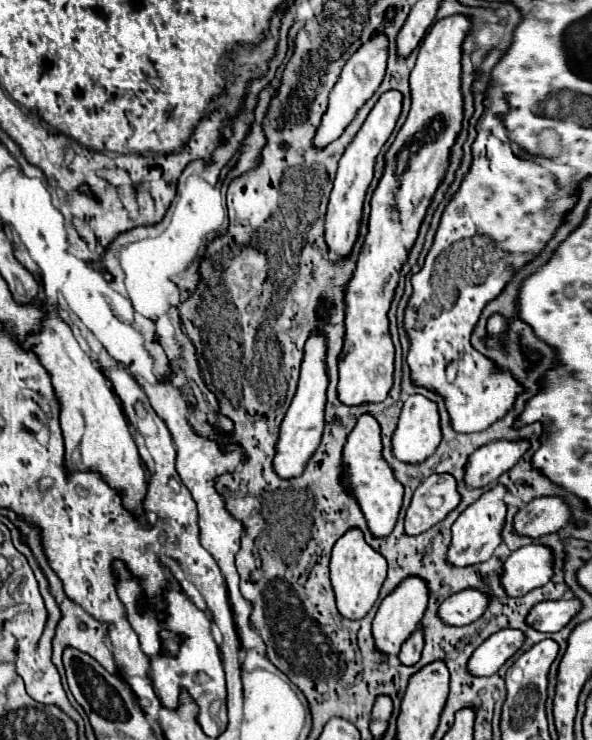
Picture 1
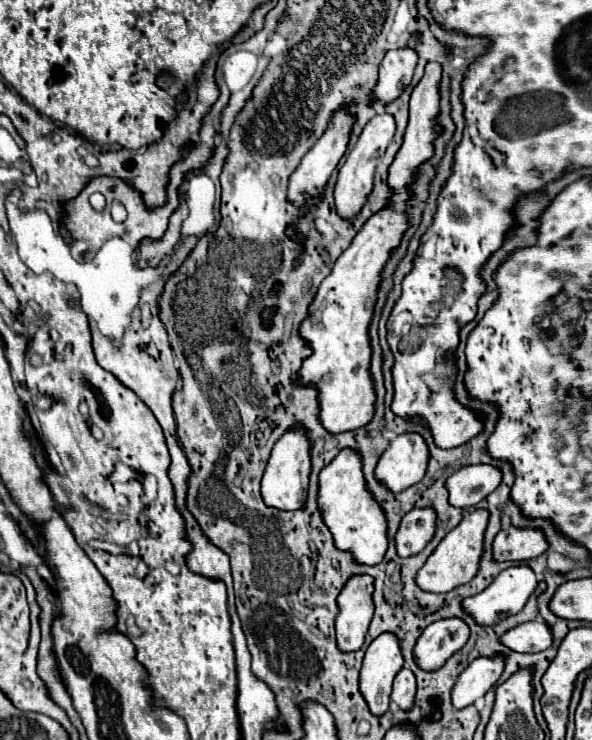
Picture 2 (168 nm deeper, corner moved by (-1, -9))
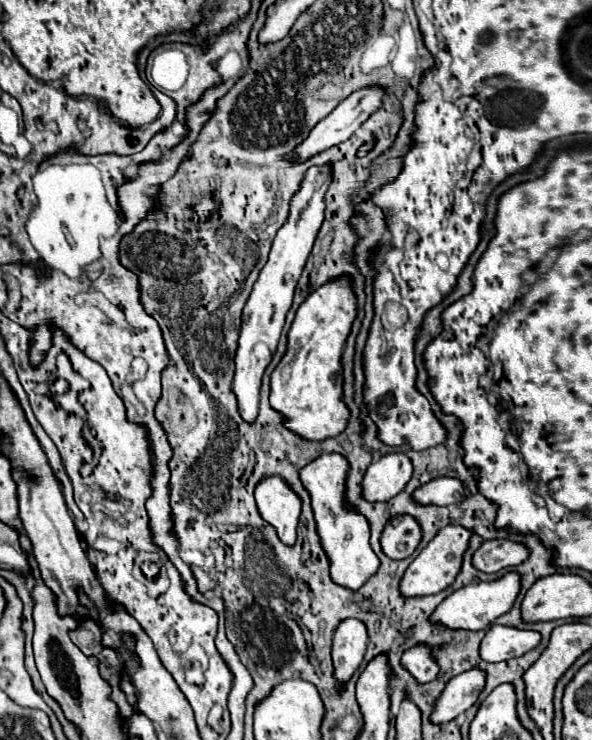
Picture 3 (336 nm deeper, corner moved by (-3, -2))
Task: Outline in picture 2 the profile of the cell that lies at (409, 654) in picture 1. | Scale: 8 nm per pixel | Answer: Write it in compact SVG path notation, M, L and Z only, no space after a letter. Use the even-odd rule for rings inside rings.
M403 667L395 681L393 681L393 693L391 699L401 707L401 709L409 709L413 705L413 697L415 697L415 675L411 669Z

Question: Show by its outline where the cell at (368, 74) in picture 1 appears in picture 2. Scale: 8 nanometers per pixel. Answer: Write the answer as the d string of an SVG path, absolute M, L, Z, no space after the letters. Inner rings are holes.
M347 103L341 105L327 123L325 133L319 137L319 141L307 151L307 155L301 159L299 167L293 171L291 179L289 179L289 199L293 199L293 203L297 205L305 205L305 203L317 203L317 197L321 195L321 191L325 189L329 175L333 173L333 169L337 167L339 159L343 157L343 153L347 151L349 145L349 137L351 137L351 129L355 123L355 115L347 111Z

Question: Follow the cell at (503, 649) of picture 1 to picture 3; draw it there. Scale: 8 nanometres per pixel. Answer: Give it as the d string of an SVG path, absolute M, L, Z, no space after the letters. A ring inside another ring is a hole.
M477 668L451 678L445 684L441 696L435 700L429 720L433 724L447 724L455 720L459 714L463 714L477 702L477 696L483 690L483 686L485 686L483 672L479 672Z

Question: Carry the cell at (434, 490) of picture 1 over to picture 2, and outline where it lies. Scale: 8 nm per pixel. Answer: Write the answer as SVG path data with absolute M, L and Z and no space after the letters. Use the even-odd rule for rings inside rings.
M433 507L409 511L397 531L397 553L401 557L417 555L435 535L437 513Z

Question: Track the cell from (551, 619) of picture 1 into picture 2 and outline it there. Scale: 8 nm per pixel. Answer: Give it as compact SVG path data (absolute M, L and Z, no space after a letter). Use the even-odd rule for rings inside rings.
M533 619L527 623L517 625L515 629L507 631L501 641L519 653L537 653L537 651L545 651L553 645L553 631L549 627L549 623L545 623L545 619Z

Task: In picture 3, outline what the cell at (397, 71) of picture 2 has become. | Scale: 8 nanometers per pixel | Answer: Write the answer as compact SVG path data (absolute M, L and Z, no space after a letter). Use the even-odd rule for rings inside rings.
M373 86L373 88L363 88L363 90L353 92L349 98L345 98L343 102L339 102L339 104L335 106L335 110L333 110L329 116L325 116L325 118L309 132L309 136L293 150L293 156L291 156L287 162L291 162L291 164L305 162L305 160L313 158L315 154L319 154L319 152L323 152L323 150L327 150L327 148L331 148L331 146L337 146L337 144L345 142L345 140L347 140L349 136L353 136L353 132L381 106L383 94L385 94L383 88L377 88L377 86Z

